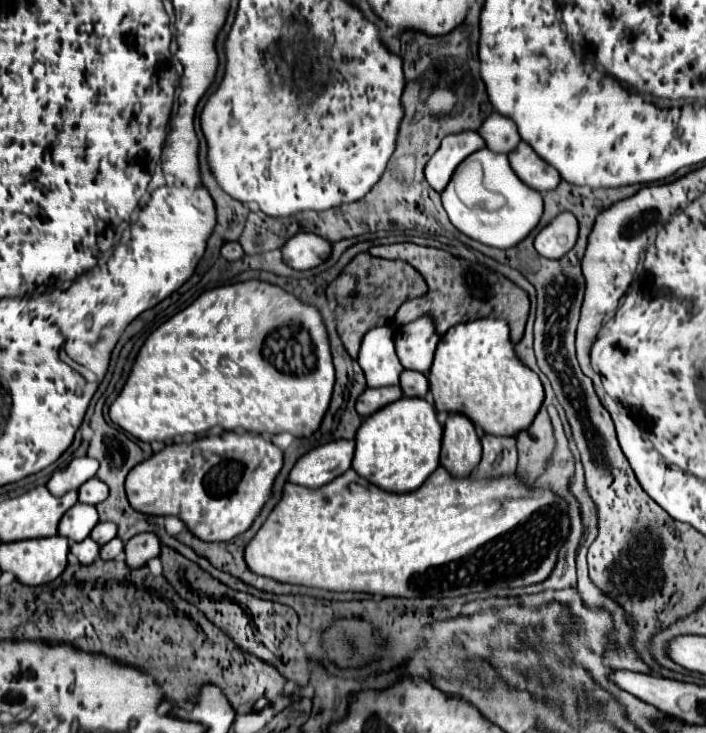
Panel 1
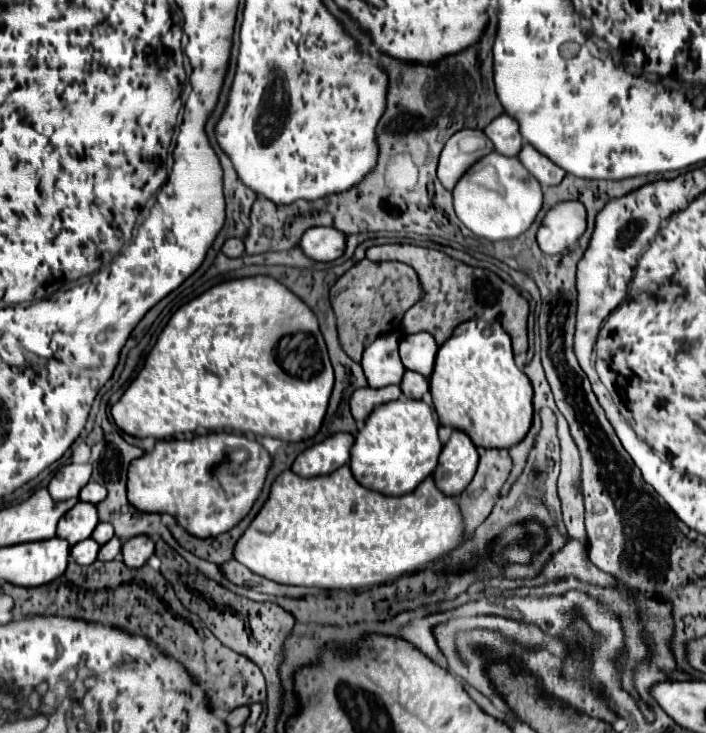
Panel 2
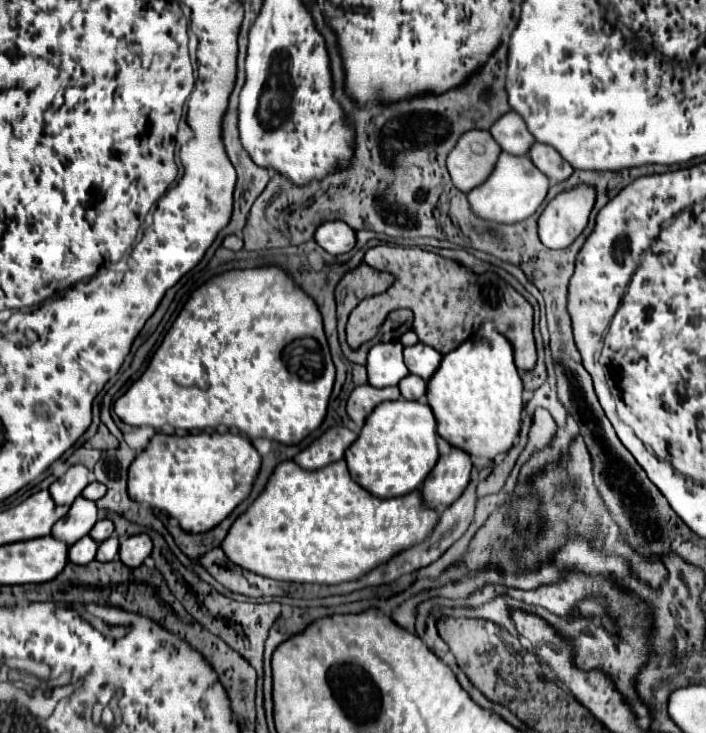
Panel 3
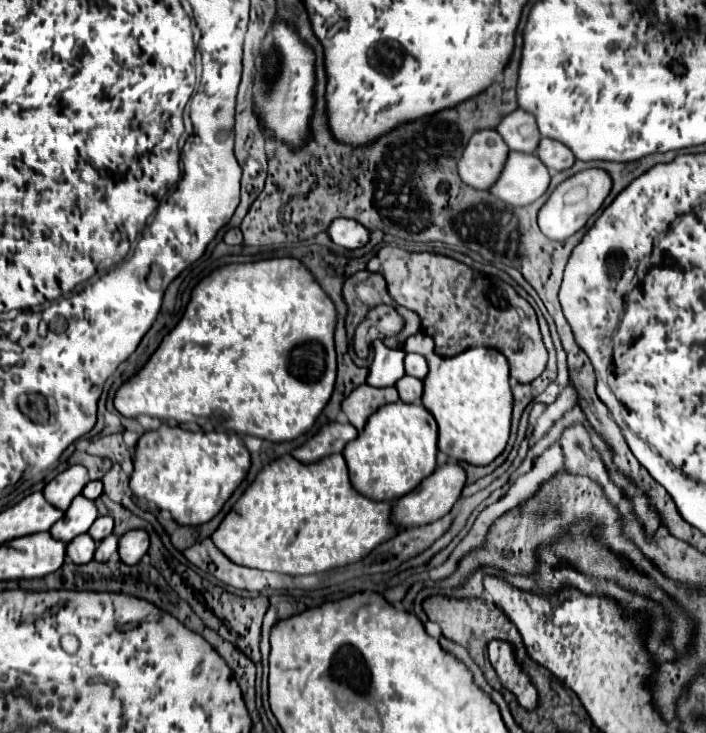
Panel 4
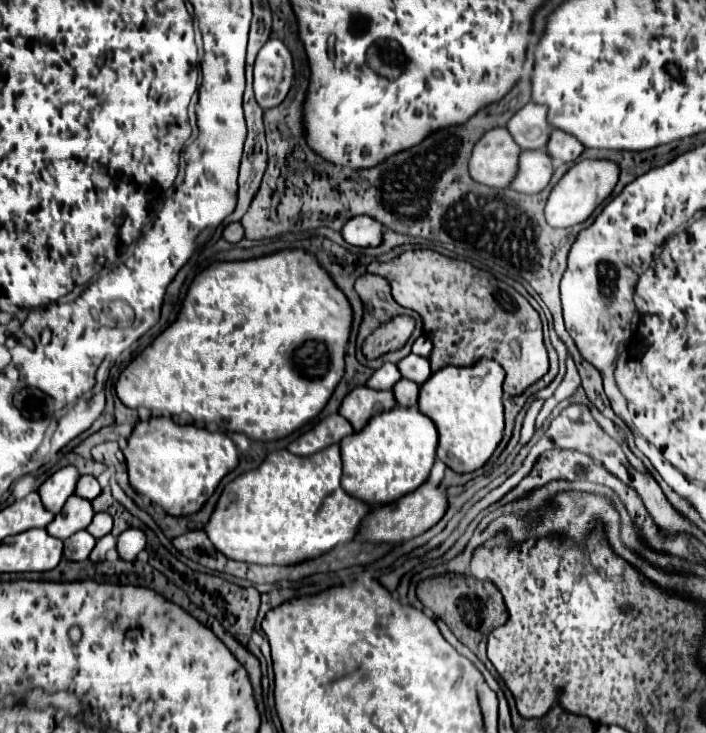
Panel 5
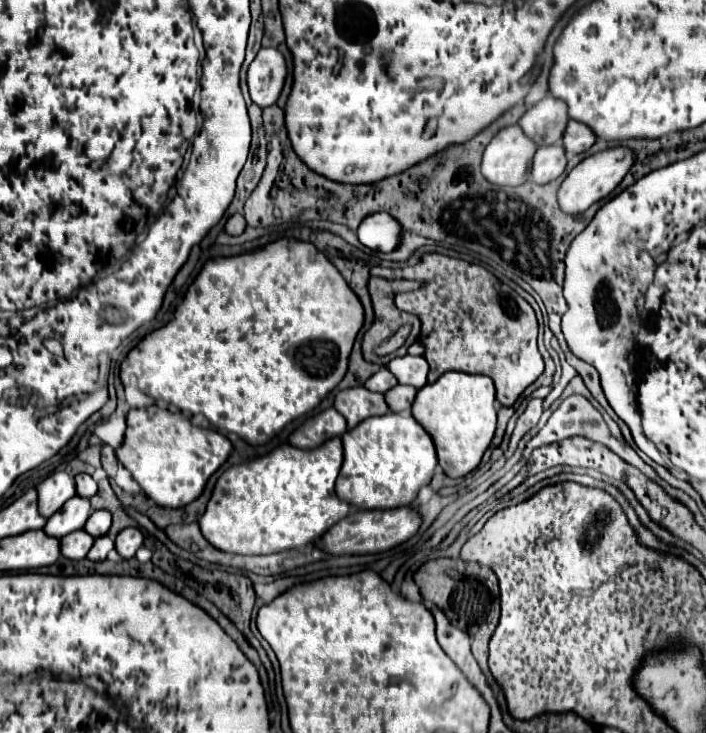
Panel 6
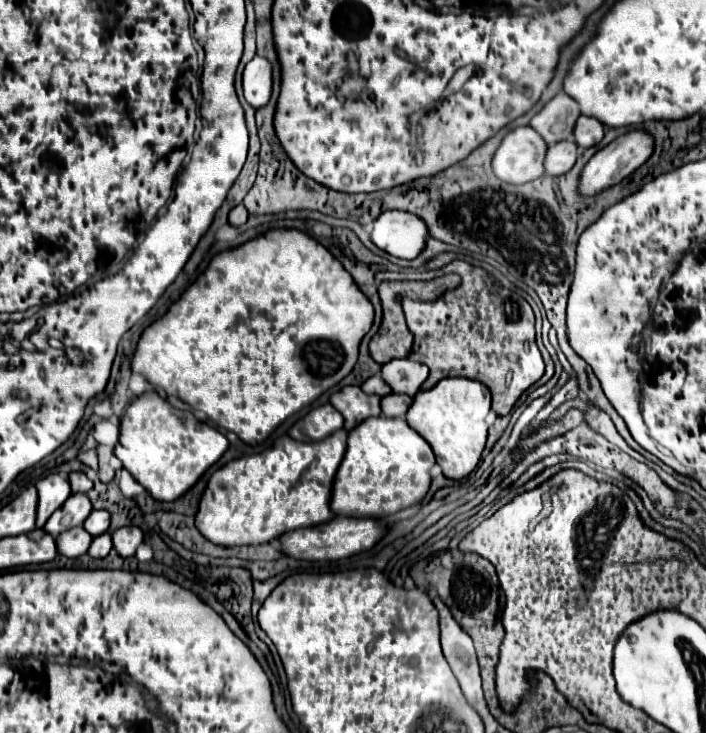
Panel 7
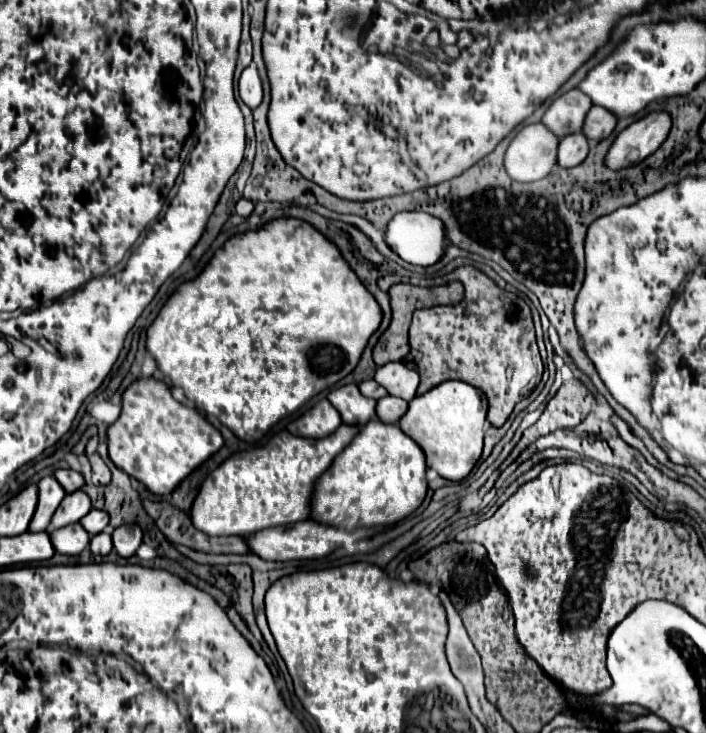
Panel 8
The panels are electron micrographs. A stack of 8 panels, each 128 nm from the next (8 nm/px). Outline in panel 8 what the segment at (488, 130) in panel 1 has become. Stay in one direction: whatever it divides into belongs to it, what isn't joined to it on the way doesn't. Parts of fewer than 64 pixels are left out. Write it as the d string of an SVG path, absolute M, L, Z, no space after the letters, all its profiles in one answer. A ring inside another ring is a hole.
M570 90L562 96L558 96L546 114L542 116L542 124L558 138L564 138L568 134L576 134L582 130L584 116L592 108L592 102L588 102L586 94L580 94L580 90Z

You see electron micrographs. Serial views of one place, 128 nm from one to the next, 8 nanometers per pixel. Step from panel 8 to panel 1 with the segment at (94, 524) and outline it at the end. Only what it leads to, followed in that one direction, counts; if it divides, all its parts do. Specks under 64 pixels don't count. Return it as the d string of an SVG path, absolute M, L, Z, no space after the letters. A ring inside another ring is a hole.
M100 522L100 524L94 526L90 538L94 538L100 546L104 546L104 544L110 542L112 538L116 538L116 532L118 532L116 524L112 524L112 522Z

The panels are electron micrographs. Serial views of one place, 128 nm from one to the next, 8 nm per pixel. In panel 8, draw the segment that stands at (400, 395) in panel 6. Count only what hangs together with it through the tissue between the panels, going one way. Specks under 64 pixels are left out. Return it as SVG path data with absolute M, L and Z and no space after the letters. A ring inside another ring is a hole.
M396 396L380 398L378 406L376 406L378 418L388 424L398 424L398 420L404 416L406 410L408 410L408 402L402 398L396 398Z

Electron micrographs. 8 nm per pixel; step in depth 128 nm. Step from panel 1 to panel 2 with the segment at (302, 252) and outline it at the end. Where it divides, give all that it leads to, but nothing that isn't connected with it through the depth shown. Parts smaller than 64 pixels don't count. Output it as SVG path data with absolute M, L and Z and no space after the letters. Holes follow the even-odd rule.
M320 226L320 228L306 230L298 246L302 248L304 256L308 256L310 260L332 262L342 256L346 240L344 240L344 234L340 234L338 230Z

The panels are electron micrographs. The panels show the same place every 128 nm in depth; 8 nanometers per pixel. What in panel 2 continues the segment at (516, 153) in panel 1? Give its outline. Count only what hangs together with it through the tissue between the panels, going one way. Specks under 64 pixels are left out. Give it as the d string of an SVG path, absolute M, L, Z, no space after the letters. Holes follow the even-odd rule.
M524 144L524 148L518 154L518 160L522 162L522 166L542 184L542 186L556 186L562 182L564 178L564 170L558 168L552 160L548 160L544 154L538 154L536 148L532 148L530 144Z

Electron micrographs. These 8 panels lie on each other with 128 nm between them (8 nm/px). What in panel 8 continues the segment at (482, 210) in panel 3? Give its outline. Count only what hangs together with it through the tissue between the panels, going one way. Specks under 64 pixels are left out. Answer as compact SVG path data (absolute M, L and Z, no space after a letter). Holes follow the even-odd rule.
M582 132L570 134L560 140L558 144L558 166L560 168L574 168L578 166L588 154L588 140Z

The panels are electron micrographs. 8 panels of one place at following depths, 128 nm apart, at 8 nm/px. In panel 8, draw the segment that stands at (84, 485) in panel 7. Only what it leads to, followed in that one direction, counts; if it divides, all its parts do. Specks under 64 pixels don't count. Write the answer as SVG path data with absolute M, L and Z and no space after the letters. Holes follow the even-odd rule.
M56 470L54 476L64 486L64 490L68 494L72 494L72 492L76 492L76 490L80 490L84 486L84 476L80 472L76 472L76 470Z

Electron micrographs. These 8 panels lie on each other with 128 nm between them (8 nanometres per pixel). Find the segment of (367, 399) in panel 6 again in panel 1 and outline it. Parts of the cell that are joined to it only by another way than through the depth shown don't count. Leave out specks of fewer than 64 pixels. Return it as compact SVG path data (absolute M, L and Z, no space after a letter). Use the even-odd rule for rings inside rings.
M386 386L386 388L366 388L358 402L356 402L356 410L360 416L370 416L376 410L380 410L382 406L396 402L398 398L402 398L402 390L400 386Z

